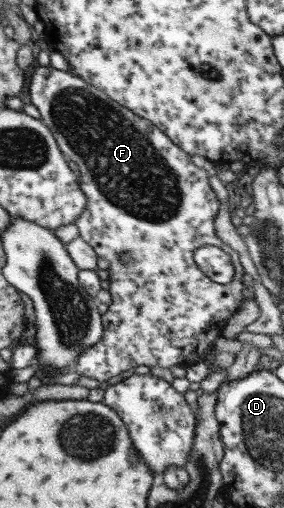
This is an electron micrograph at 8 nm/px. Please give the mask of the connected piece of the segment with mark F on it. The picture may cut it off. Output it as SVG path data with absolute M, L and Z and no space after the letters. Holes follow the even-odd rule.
M50 66L36 68L32 80L30 80L30 102L40 111L41 121L52 131L52 136L56 139L57 146L64 154L67 161L74 161L79 169L80 189L84 191L84 196L88 199L86 210L76 218L75 225L79 228L79 236L82 237L96 252L97 256L108 260L110 267L110 295L112 295L112 303L109 305L106 313L102 315L102 325L104 325L104 336L100 342L96 342L94 346L88 347L76 360L74 370L78 373L94 378L98 382L112 382L119 378L121 372L126 372L130 368L137 366L160 366L162 368L172 368L176 364L182 366L190 366L196 363L203 363L206 356L213 351L216 338L221 336L221 331L227 320L236 312L238 312L243 303L242 278L244 276L244 268L240 265L238 252L233 250L228 244L224 243L214 229L214 219L218 216L218 208L220 203L216 197L216 191L210 187L210 175L206 170L195 166L192 163L191 156L184 152L182 148L173 144L164 134L163 130L154 126L152 122L145 118L136 116L132 111L122 106L119 102L110 99L102 90L96 89L94 86L87 84L78 76L56 70ZM212 245L218 246L224 252L228 253L232 265L234 265L234 276L227 285L221 285L212 282L200 267L196 265L193 259L194 251L202 246Z

